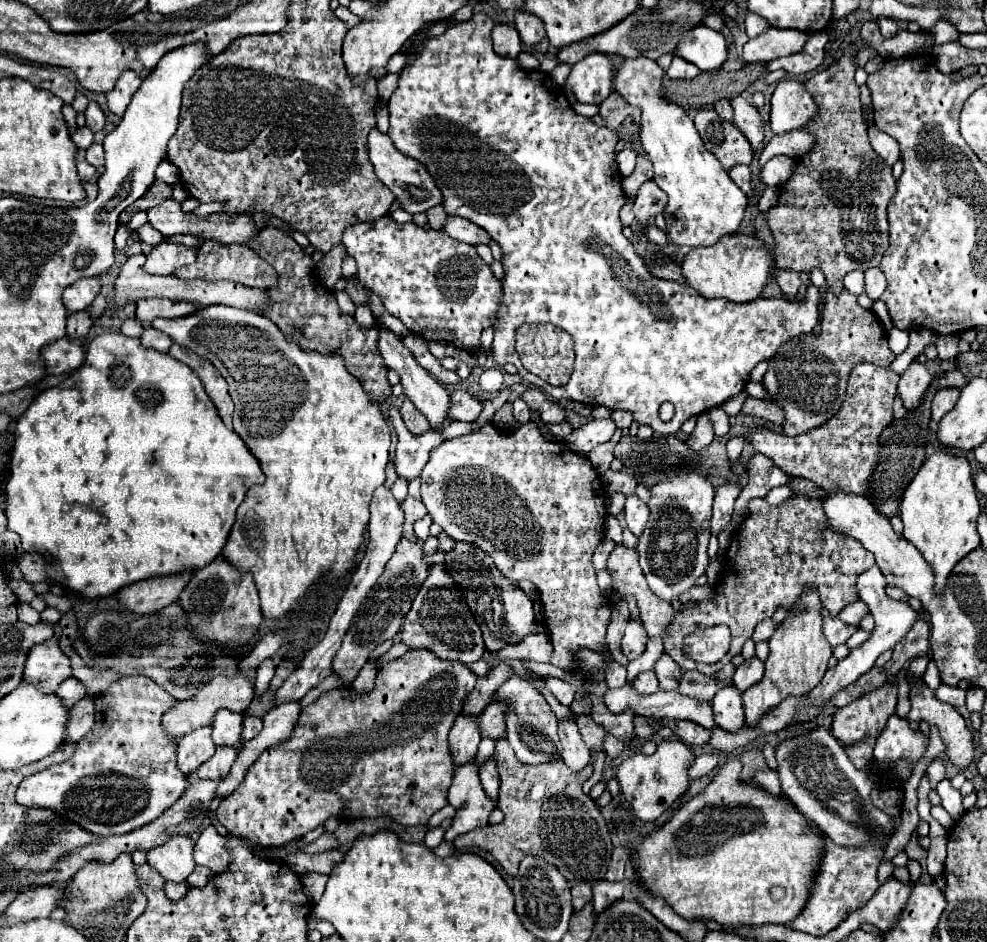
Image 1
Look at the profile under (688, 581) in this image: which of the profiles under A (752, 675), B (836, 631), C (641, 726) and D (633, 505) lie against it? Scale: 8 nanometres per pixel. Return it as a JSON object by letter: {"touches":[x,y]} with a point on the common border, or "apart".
{"A":"apart","B":"apart","C":"apart","D":{"touches":[647,519]}}

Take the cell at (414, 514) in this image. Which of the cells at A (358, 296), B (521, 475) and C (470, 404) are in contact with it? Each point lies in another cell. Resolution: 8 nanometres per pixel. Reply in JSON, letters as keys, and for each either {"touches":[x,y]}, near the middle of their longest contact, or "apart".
{"A":"apart","B":{"touches":[424,505]},"C":"apart"}

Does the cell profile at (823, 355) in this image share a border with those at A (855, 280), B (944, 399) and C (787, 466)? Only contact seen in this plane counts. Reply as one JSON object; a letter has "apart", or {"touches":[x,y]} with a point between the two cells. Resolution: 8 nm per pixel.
{"A":{"touches":[850,292]},"B":"apart","C":{"touches":[842,402]}}

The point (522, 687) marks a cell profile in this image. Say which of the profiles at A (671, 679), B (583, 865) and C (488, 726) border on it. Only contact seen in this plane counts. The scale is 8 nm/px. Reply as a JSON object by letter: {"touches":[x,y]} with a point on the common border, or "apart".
{"A":"apart","B":{"touches":[526,763]},"C":{"touches":[504,714]}}

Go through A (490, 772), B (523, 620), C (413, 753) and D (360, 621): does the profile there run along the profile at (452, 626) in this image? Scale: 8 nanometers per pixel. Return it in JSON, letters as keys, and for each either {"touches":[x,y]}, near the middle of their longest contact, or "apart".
{"A":"apart","B":{"touches":[466,603]},"C":{"touches":[438,656]},"D":{"touches":[414,598]}}

